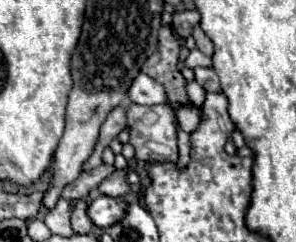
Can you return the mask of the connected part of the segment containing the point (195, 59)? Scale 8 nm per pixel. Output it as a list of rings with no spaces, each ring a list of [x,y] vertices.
[[[192,49],[184,63],[186,63],[188,67],[198,67],[198,65],[200,65],[200,67],[210,67],[210,65],[212,65],[212,59],[206,57],[204,53],[200,53],[198,49]]]

